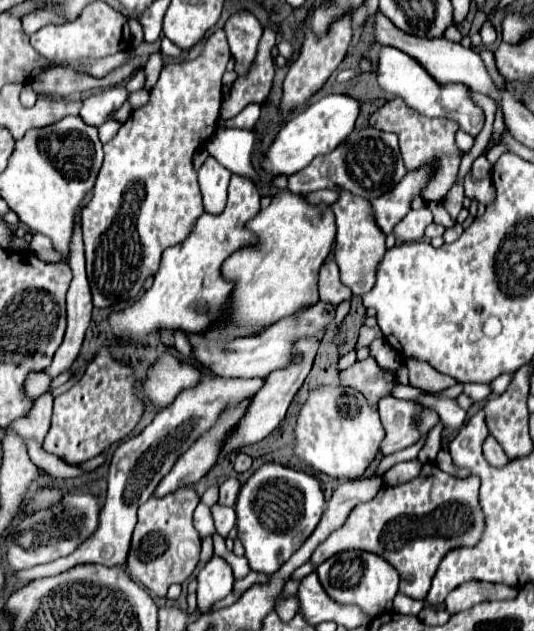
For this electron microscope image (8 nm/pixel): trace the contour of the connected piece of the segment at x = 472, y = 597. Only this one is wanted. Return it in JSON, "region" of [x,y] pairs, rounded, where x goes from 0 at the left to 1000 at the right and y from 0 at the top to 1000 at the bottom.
{"region":[[[878,921],[837,943],[833,962],[848,975],[848,971],[878,965],[901,952],[931,952],[931,949],[961,949],[961,946],[964,946],[964,937],[953,927]]]}

